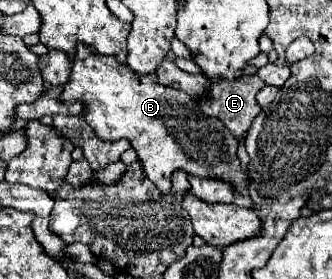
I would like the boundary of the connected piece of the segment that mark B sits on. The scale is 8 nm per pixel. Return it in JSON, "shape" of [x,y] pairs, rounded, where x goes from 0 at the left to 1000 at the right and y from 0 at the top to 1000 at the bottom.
{"shape":[[[232,158],[184,358],[244,366],[256,380],[256,437],[304,502],[340,509],[383,495],[413,538],[443,638],[473,659],[479,681],[503,688],[515,674],[515,616],[545,602],[581,631],[666,638],[738,695],[744,616],[726,609],[708,559],[720,523],[708,487],[654,423],[617,416],[557,330],[473,301],[473,265],[425,272],[383,229],[352,222],[346,201],[304,201],[262,158]]]}

